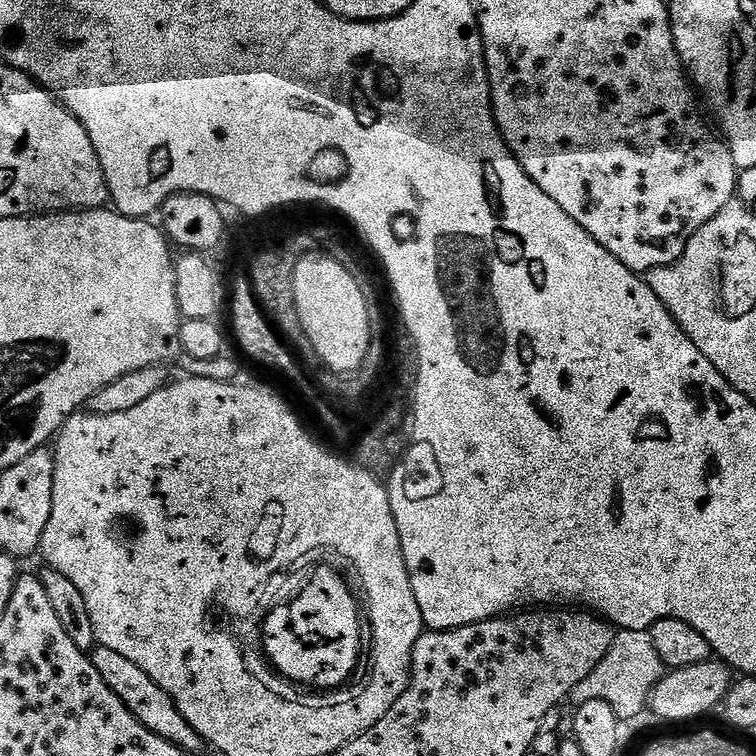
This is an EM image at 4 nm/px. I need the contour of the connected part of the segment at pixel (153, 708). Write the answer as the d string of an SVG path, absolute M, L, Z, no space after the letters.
M97 647L92 652L91 658L94 670L102 674L102 682L106 682L106 686L110 686L110 690L114 690L118 698L122 698L122 706L126 706L126 710L130 710L130 714L134 714L134 718L138 718L138 722L146 726L146 730L158 734L158 738L166 738L166 742L178 746L189 754L205 751L206 745L202 737L190 726L190 722L186 722L186 718L182 718L170 694L166 694L166 690L162 690L162 686L158 686L158 682L154 682L154 678L146 674L146 670L138 670L138 666L130 662L130 658L102 647Z

